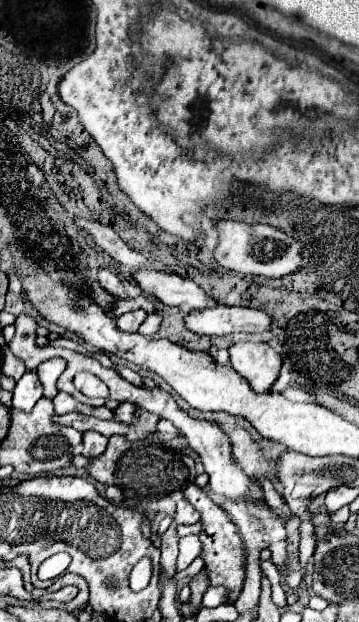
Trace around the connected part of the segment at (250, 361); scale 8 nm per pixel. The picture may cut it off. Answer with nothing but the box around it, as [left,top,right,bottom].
[230,343,282,393]

